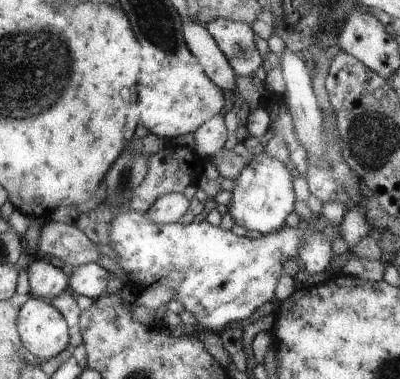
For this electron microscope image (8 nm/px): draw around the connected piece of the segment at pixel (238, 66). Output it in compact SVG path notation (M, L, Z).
M215 18L204 25L238 76L254 74L263 64L251 23Z

